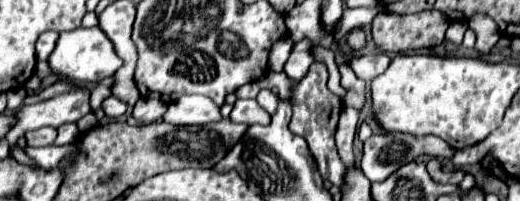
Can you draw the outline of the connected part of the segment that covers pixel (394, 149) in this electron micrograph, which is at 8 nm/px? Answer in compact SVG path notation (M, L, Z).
M388 132L388 134L374 134L364 142L364 154L362 154L362 162L360 162L360 170L364 172L364 176L370 182L382 182L386 180L394 170L398 170L400 166L412 162L418 156L434 156L434 158L450 158L454 154L454 150L440 138L436 136L428 136L428 138L412 138L408 134L396 134L396 132Z

